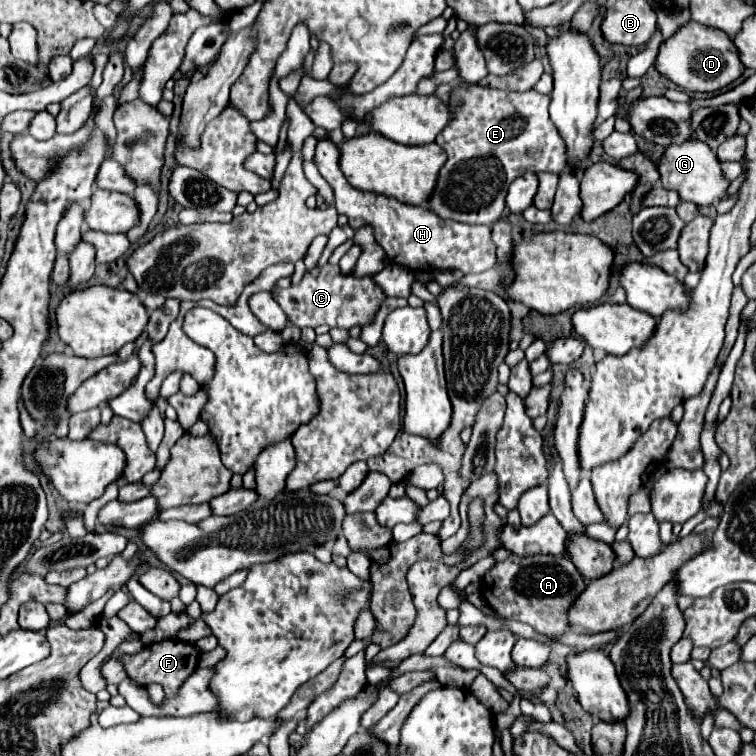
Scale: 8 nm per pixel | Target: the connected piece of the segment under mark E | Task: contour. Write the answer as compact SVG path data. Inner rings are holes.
M477 84L451 90L451 112L455 114L449 126L437 136L437 144L447 152L447 164L439 172L437 188L429 206L437 216L463 224L493 224L503 216L509 184L523 172L555 172L561 174L567 166L565 144L549 118L549 96L527 92L505 92L481 88Z

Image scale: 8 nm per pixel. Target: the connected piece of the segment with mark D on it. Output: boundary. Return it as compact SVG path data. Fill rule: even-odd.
M697 22L685 24L675 36L661 44L655 66L665 78L689 92L719 92L743 74L743 64L733 40L717 28Z

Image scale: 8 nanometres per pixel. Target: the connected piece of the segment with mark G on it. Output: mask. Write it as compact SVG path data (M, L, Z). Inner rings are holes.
M687 140L683 144L669 146L659 160L659 172L663 188L679 192L679 198L683 202L693 202L697 206L711 206L727 196L729 180L721 170L721 162L717 154L701 140Z

